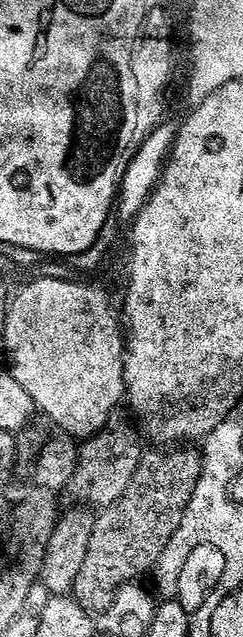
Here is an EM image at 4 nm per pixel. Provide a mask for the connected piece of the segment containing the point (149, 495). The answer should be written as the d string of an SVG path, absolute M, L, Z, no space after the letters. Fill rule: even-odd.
M194 447L144 451L125 493L115 503L98 511L93 533L89 536L85 562L71 588L74 600L86 612L104 612L123 584L138 581L143 578L139 576L146 572L148 575L154 569L165 543L184 517L185 508L200 476L202 455L191 448Z

